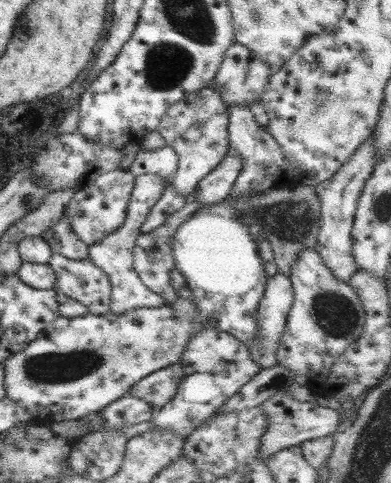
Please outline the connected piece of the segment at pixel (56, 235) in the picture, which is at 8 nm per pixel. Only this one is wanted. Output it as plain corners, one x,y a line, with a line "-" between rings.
63,214
57,223
51,225
41,236
48,242
54,253
61,254
71,260
88,258
88,244
79,239
71,229
69,217

